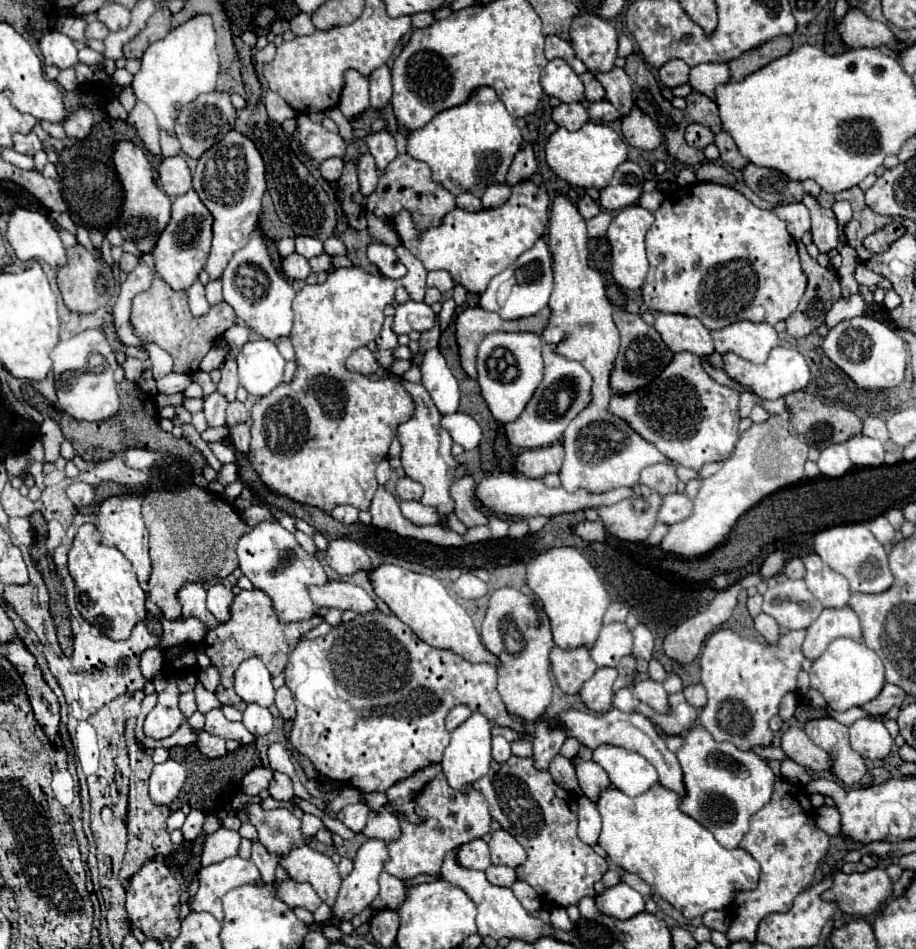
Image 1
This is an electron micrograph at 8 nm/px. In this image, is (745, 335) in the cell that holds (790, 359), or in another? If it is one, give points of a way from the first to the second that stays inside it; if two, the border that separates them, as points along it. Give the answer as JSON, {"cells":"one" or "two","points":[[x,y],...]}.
{"cells":"two","points":[[722,356],[725,353],[731,352],[751,363],[763,364],[768,359],[769,353],[777,347]]}

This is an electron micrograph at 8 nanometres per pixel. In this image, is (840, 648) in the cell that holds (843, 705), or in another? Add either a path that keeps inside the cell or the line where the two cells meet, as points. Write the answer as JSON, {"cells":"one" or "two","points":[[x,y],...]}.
{"cells":"one","points":[[846,677]]}

